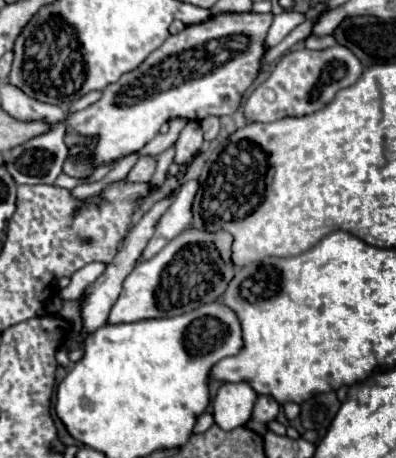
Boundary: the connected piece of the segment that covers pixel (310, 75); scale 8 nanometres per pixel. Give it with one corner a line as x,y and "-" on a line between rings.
333,46
325,50
295,50
285,54
271,76
255,88
243,106
247,120
251,122
275,122
285,116
305,116
325,108
333,96
359,80
363,66
359,58
347,46

